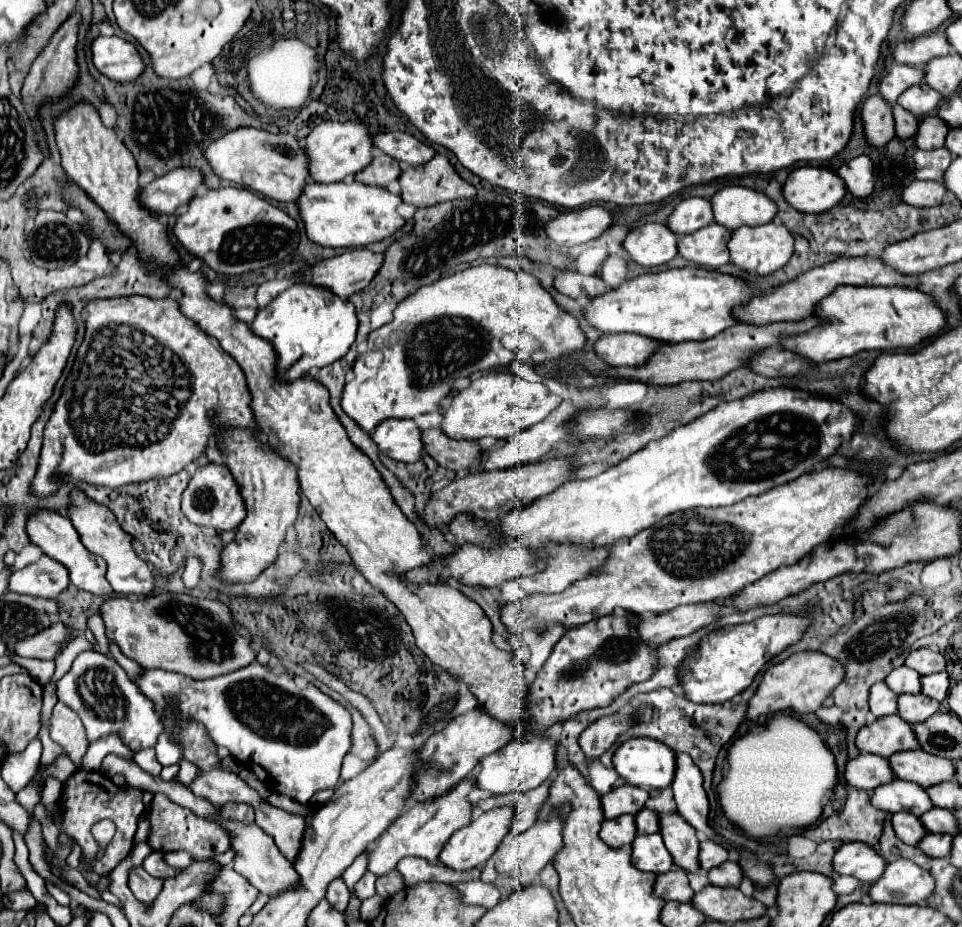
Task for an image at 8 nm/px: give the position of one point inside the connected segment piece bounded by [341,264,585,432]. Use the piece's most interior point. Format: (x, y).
(462, 323)

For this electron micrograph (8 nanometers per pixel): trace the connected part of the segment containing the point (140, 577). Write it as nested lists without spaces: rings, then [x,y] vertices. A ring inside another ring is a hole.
[[[73,490],[71,498],[73,498],[73,504],[69,508],[69,518],[71,518],[73,526],[75,526],[75,530],[79,532],[83,546],[89,552],[101,556],[107,562],[107,580],[113,586],[113,590],[119,592],[119,594],[137,596],[137,598],[151,596],[153,590],[155,590],[153,570],[151,570],[151,566],[145,560],[141,560],[135,554],[135,550],[131,546],[131,536],[125,534],[125,530],[117,524],[117,520],[111,514],[111,510],[101,506],[101,504],[97,504],[97,502],[93,502],[93,500],[89,500],[79,490]]]

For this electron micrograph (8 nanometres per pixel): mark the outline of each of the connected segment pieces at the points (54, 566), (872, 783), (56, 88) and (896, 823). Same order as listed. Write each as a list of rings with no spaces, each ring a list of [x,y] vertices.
[[[41,556],[37,562],[15,570],[9,576],[9,590],[17,594],[29,594],[39,598],[57,598],[69,586],[67,568],[49,556]]]
[[[859,754],[845,764],[847,784],[859,790],[871,792],[881,784],[889,784],[893,778],[889,762],[877,754]]]
[[[73,14],[65,24],[61,24],[61,28],[53,34],[53,38],[49,40],[49,44],[45,46],[45,50],[37,56],[37,60],[33,62],[29,76],[25,78],[25,86],[23,86],[23,104],[25,110],[29,112],[35,128],[37,128],[37,138],[41,140],[43,146],[43,154],[47,154],[45,148],[45,136],[41,132],[39,120],[37,120],[37,108],[43,100],[55,100],[59,96],[63,96],[77,78],[77,62],[75,62],[75,44],[77,44],[77,24],[79,24],[79,14]]]
[[[897,812],[891,818],[893,830],[897,836],[901,836],[901,840],[909,846],[917,846],[917,842],[927,834],[927,830],[919,824],[917,816],[909,816],[909,812]]]

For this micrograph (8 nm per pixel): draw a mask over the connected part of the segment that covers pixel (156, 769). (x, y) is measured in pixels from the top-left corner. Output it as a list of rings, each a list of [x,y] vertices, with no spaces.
[[[155,750],[137,752],[137,754],[133,756],[133,760],[135,760],[145,772],[149,770],[149,774],[159,774],[159,772],[161,772],[161,764],[159,764],[157,758],[155,758]]]

